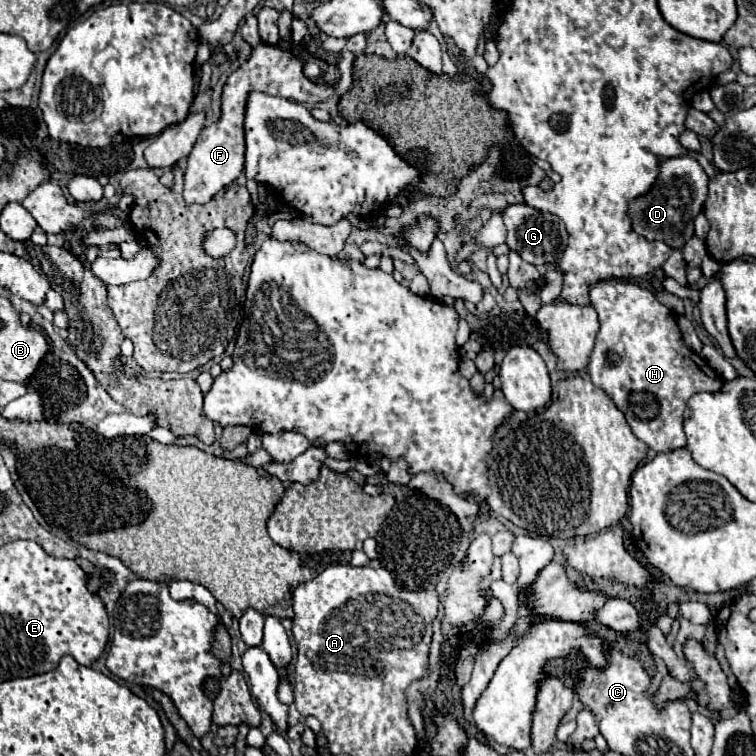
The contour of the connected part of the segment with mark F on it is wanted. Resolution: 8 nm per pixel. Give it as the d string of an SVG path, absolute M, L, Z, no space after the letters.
M247 14L245 24L241 26L243 40L251 44L251 54L245 64L241 64L223 84L221 94L221 118L217 120L215 128L203 128L201 136L197 138L189 158L187 158L187 170L185 170L185 190L183 198L187 204L207 204L221 188L229 186L241 172L245 162L245 132L243 132L243 118L245 118L245 104L247 96L251 92L265 92L279 98L295 100L301 104L315 104L325 102L333 96L335 86L319 84L309 80L303 74L303 60L295 56L289 50L283 50L273 44L265 44L259 38L257 30L257 16Z

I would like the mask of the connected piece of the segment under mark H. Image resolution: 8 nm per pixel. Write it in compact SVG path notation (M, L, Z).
M603 280L591 288L591 304L597 310L601 324L591 362L587 366L591 382L607 392L607 396L625 414L625 420L631 426L633 434L651 450L669 452L675 448L683 448L687 442L683 432L683 410L687 398L691 398L691 394L695 392L715 392L719 390L723 380L703 358L699 358L685 346L673 312L663 306L651 290L641 288L635 282Z

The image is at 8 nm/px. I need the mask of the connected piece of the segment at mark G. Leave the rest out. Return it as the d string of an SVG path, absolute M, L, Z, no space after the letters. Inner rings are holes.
M509 204L503 210L503 222L507 228L505 244L509 246L509 250L515 250L525 262L529 262L533 266L553 264L555 260L561 258L561 254L567 246L567 230L565 230L563 222L549 212L539 212L527 204Z

